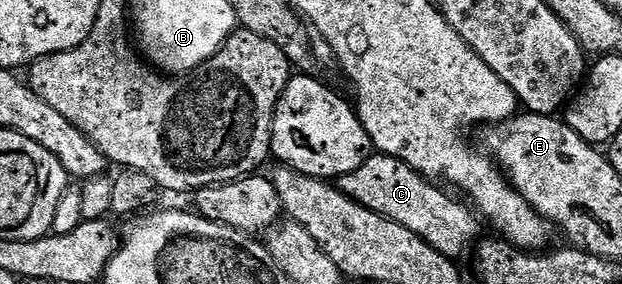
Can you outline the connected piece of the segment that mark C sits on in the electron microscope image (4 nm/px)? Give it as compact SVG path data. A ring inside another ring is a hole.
M370 154L369 159L355 169L355 173L341 176L339 186L343 194L351 197L351 201L403 225L403 229L411 229L411 233L427 241L427 245L439 249L439 253L448 259L457 261L460 255L468 256L482 234L482 220L468 202L390 155Z

